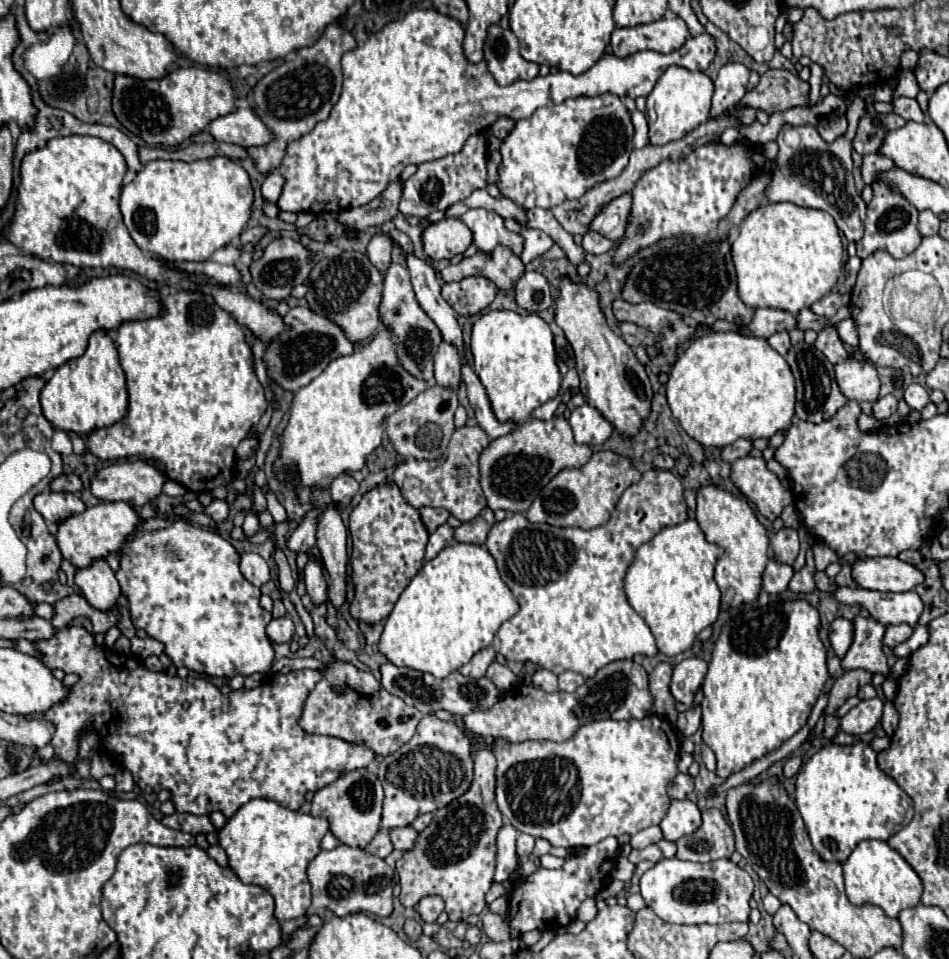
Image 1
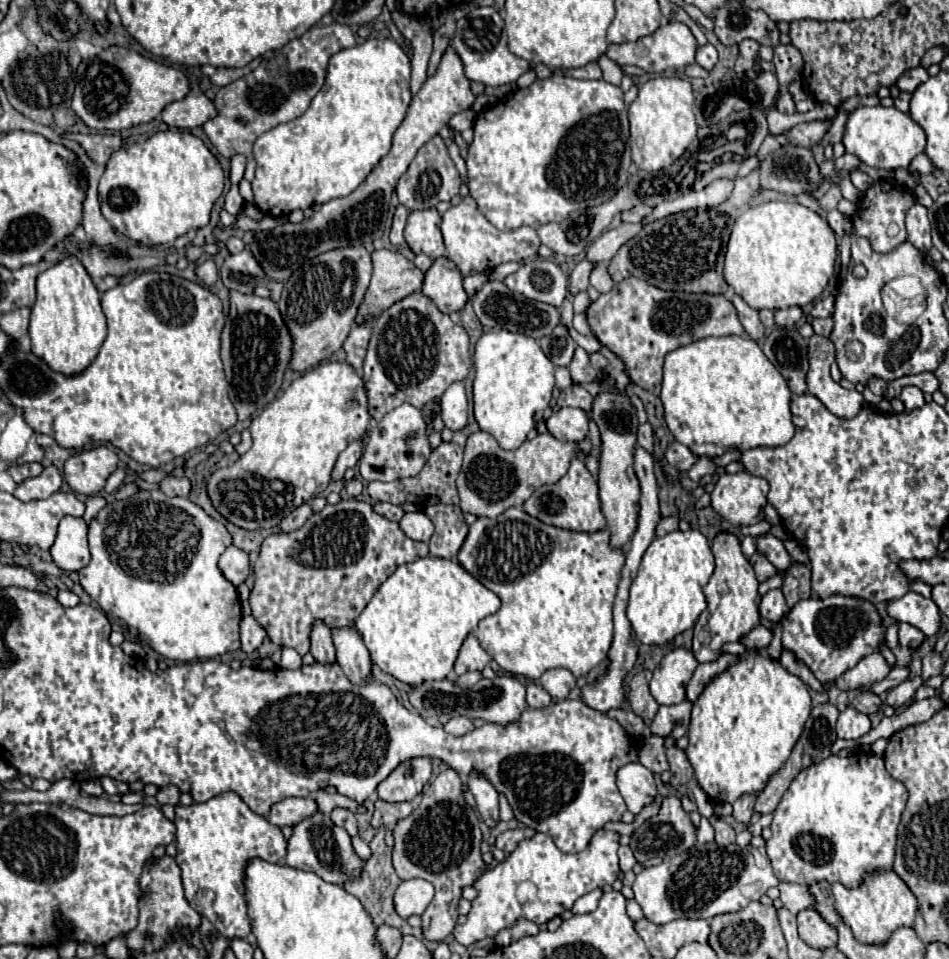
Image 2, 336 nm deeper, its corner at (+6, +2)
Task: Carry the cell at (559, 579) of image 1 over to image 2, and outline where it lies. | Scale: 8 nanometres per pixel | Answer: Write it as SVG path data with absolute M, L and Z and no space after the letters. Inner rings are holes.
M509 508L497 518L477 518L469 526L457 562L501 600L499 612L483 618L475 636L505 672L537 680L549 668L569 668L575 678L581 678L605 660L613 640L611 608L625 564L623 552L609 546L607 528L593 534L571 532L547 526L525 510Z

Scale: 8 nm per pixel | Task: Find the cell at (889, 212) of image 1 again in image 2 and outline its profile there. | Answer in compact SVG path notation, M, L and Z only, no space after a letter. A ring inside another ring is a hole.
M875 182L861 198L859 208L853 216L853 230L855 234L867 238L873 246L875 252L891 252L895 250L899 244L903 244L907 240L907 232L905 232L905 214L911 208L911 204L915 202L913 194L909 190L905 190L903 186L897 186L893 182ZM889 224L897 224L899 232L895 236L889 236Z

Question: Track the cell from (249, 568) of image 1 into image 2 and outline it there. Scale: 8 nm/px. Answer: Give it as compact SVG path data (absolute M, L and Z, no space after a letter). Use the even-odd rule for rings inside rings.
M229 546L219 558L219 568L233 586L239 586L249 576L249 556L247 552Z

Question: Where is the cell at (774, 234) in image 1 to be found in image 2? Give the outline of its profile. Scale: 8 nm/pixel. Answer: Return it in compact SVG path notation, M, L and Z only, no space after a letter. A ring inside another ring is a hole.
M771 200L749 206L737 220L725 254L725 282L753 308L791 308L813 302L825 290L837 258L835 232L817 212L797 202Z

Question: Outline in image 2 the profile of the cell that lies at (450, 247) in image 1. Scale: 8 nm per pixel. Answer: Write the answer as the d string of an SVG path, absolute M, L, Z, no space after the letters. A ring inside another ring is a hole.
M435 208L409 212L407 226L405 226L405 242L415 254L423 252L433 260L443 256L445 244L439 224L441 224L441 216Z

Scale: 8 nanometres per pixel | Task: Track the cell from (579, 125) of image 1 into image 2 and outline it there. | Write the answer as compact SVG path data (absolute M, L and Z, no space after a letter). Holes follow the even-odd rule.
M549 76L535 80L529 88L517 90L511 98L483 108L473 126L473 142L467 156L469 194L483 216L499 230L519 226L541 228L543 224L565 220L573 210L585 210L611 200L629 178L629 120L623 90L605 80L577 80L569 76Z

